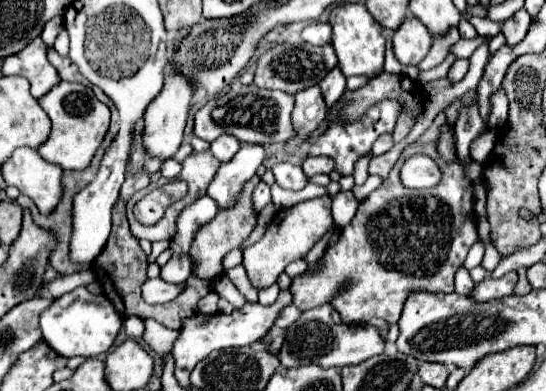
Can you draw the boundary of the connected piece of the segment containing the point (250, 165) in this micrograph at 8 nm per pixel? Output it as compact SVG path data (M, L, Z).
M241 143L241 149L237 151L237 155L219 167L219 171L215 173L207 193L211 197L215 197L215 201L219 203L219 207L227 207L227 205L235 205L235 197L239 195L241 185L255 175L257 167L263 163L265 159L265 147L263 145L247 145Z

